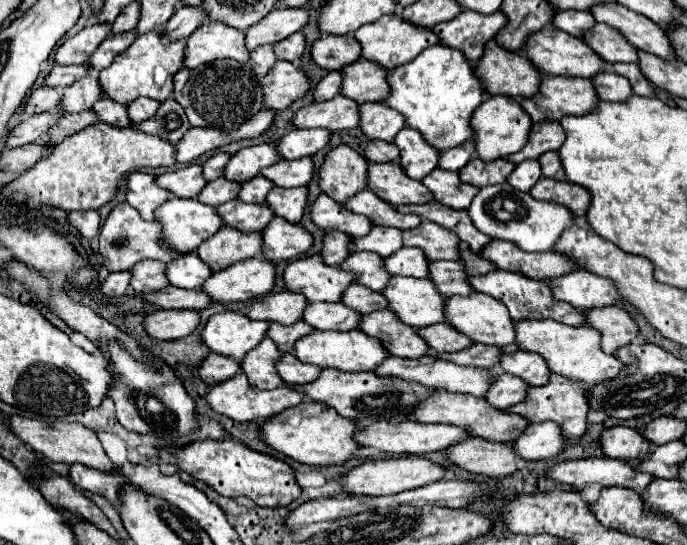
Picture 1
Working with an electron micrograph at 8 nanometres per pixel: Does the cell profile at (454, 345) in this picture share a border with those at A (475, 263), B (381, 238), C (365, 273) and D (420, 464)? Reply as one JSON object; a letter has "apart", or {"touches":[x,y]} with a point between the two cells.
{"A":"apart","B":"apart","C":"apart","D":"apart"}

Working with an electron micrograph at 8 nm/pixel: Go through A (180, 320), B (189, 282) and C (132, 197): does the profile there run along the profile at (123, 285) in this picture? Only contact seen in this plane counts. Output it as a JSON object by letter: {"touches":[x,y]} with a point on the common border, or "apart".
{"A":"apart","B":"apart","C":"apart"}

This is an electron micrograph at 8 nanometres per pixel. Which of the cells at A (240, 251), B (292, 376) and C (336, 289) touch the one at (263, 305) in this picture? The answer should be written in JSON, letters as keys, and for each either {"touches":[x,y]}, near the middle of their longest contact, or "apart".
{"A":"apart","B":"apart","C":{"touches":[299,293]}}

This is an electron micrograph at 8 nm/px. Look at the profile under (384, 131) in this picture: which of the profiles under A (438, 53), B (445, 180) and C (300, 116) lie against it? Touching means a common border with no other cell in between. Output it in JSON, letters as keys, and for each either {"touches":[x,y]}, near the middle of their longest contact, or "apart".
{"A":{"touches":[398,111]},"B":"apart","C":{"touches":[359,115]}}

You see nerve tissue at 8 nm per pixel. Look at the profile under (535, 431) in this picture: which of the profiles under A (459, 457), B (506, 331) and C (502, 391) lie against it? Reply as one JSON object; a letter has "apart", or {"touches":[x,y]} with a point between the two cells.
{"A":{"touches":[515,451]},"B":"apart","C":"apart"}

